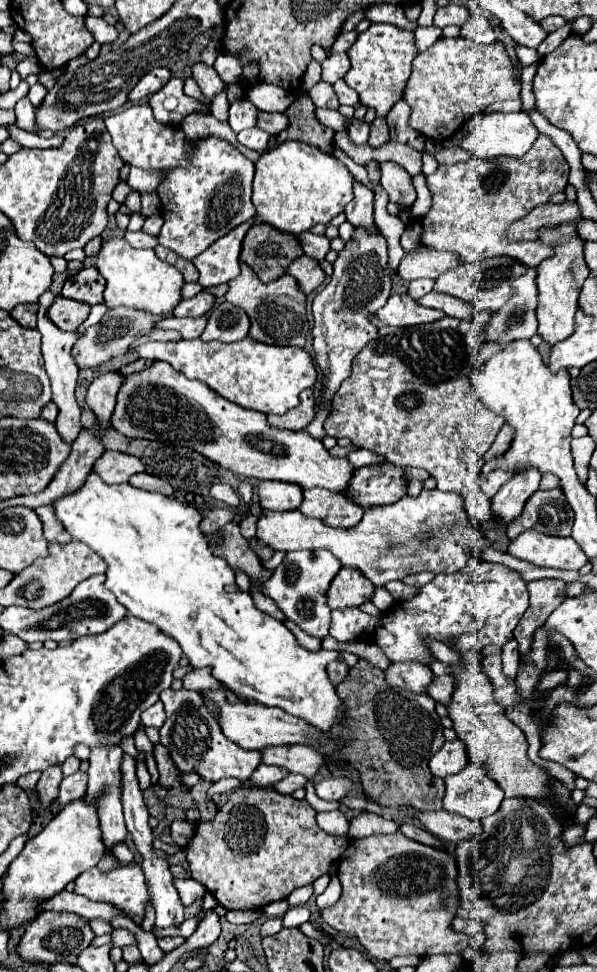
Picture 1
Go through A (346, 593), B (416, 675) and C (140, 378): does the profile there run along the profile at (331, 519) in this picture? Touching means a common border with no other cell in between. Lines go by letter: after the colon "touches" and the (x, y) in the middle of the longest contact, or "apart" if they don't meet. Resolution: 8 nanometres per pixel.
A: apart
B: apart
C: touches (325, 489)

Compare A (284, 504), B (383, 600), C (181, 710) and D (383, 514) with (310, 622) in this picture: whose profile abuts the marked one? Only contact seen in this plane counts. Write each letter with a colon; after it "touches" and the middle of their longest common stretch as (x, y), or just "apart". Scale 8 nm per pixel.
A: apart
B: apart
C: apart
D: touches (319, 548)

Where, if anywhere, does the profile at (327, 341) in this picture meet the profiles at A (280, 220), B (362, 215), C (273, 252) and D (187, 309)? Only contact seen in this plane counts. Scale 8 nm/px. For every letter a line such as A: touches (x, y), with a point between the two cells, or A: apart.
A: apart
B: touches (366, 229)
C: apart
D: apart

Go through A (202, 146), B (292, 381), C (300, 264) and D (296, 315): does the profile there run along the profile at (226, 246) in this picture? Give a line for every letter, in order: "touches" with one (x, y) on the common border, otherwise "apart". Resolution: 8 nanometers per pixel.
A: touches (221, 237)
B: apart
C: apart
D: touches (238, 275)

